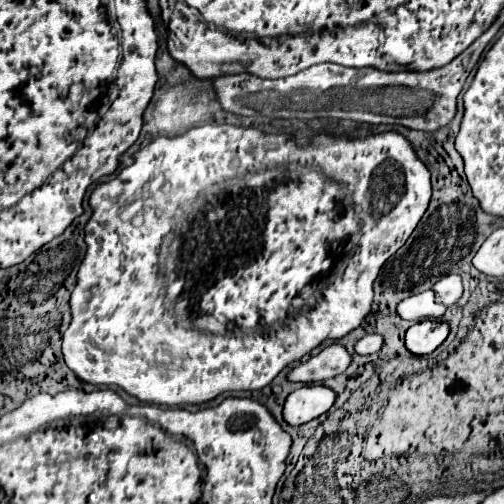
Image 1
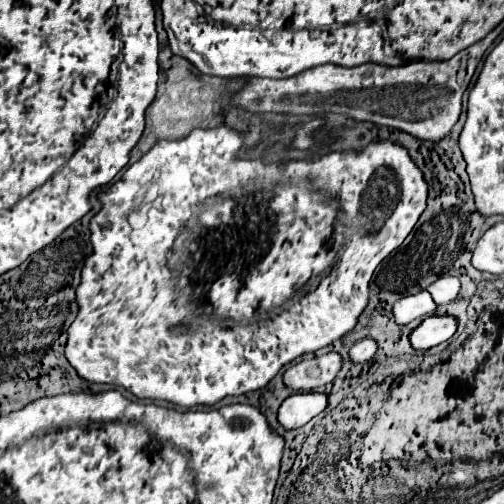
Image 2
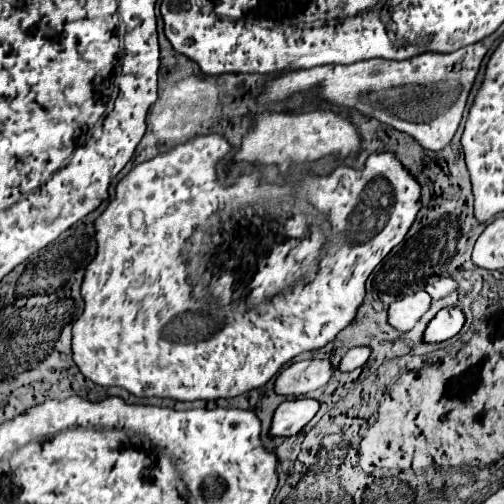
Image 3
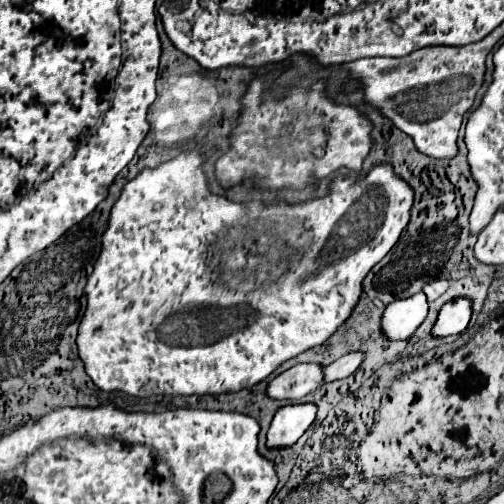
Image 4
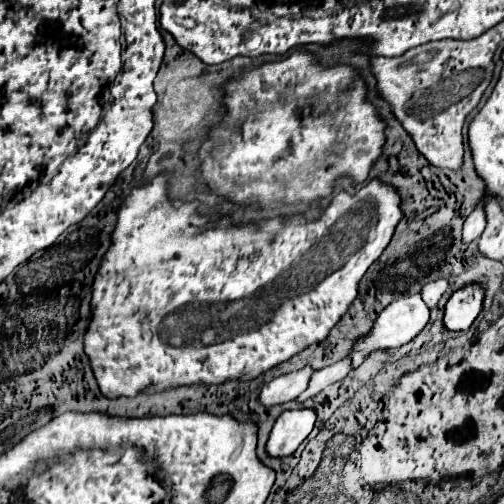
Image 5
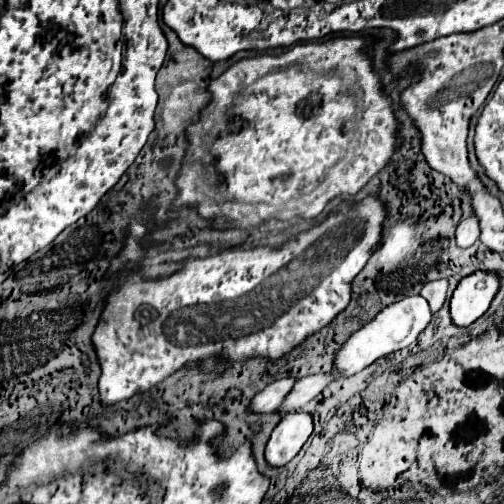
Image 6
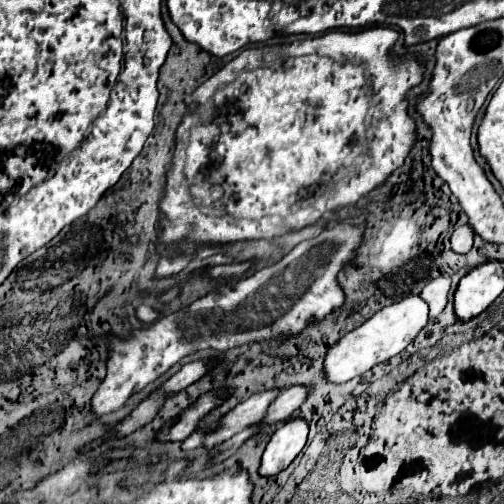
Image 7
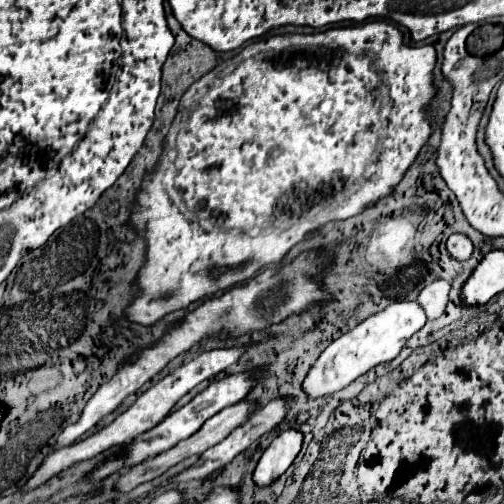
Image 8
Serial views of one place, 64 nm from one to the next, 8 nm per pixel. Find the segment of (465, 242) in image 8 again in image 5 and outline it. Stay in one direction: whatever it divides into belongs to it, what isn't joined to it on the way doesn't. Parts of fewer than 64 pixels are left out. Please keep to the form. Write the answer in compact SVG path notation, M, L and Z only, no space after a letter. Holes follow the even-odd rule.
M478 204L478 208L464 220L464 226L462 226L462 240L466 244L474 242L480 238L482 230L486 226L486 218L484 218L484 210L482 210L482 204Z

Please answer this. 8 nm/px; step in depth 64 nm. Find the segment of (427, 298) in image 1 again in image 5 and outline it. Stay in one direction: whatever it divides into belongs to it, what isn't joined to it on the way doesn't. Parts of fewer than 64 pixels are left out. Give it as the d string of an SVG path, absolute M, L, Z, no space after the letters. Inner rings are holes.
M420 294L406 296L406 298L402 298L402 300L392 302L390 306L386 306L386 308L380 312L380 316L376 318L374 326L370 328L370 332L364 334L364 336L360 336L360 338L356 340L356 344L352 346L352 350L350 350L350 354L348 354L348 358L350 358L350 362L352 362L352 368L358 368L358 366L360 366L372 352L376 352L376 350L390 350L390 348L398 348L398 346L408 344L410 340L414 340L414 338L424 330L424 326L428 324L428 320L430 320L430 310L428 310L428 306L424 304L424 300L422 300Z

